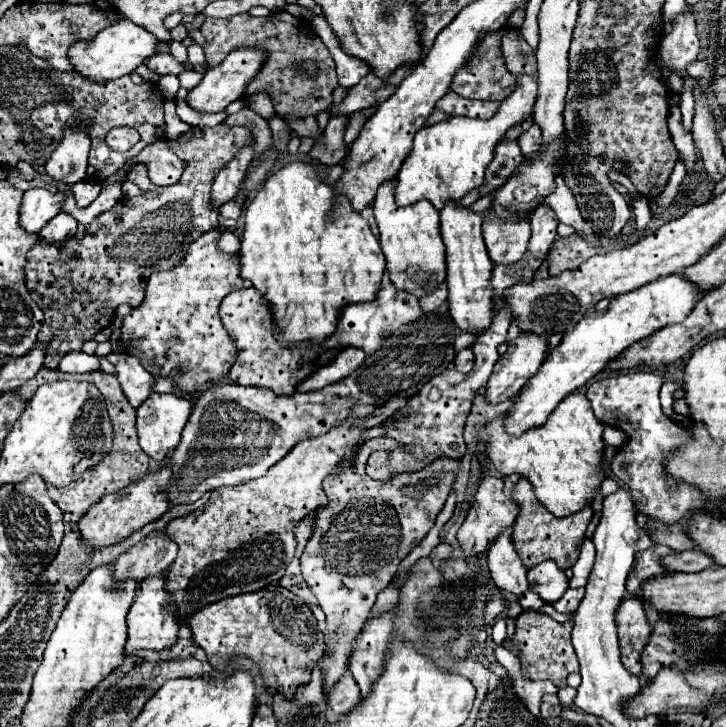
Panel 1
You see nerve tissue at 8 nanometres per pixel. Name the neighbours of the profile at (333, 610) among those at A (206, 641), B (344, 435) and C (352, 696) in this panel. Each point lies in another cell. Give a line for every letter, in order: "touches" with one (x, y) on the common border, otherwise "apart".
A: touches (325, 644)
B: touches (323, 488)
C: touches (335, 682)

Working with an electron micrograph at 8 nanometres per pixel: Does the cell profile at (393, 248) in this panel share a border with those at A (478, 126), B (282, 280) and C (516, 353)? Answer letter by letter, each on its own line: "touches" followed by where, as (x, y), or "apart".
A: touches (412, 203)
B: touches (383, 254)
C: apart

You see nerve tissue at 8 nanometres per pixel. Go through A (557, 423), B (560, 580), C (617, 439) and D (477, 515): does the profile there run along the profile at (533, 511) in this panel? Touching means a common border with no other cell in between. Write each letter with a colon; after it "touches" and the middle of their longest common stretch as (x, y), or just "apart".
A: touches (545, 506)
B: touches (548, 559)
C: apart
D: touches (518, 511)

